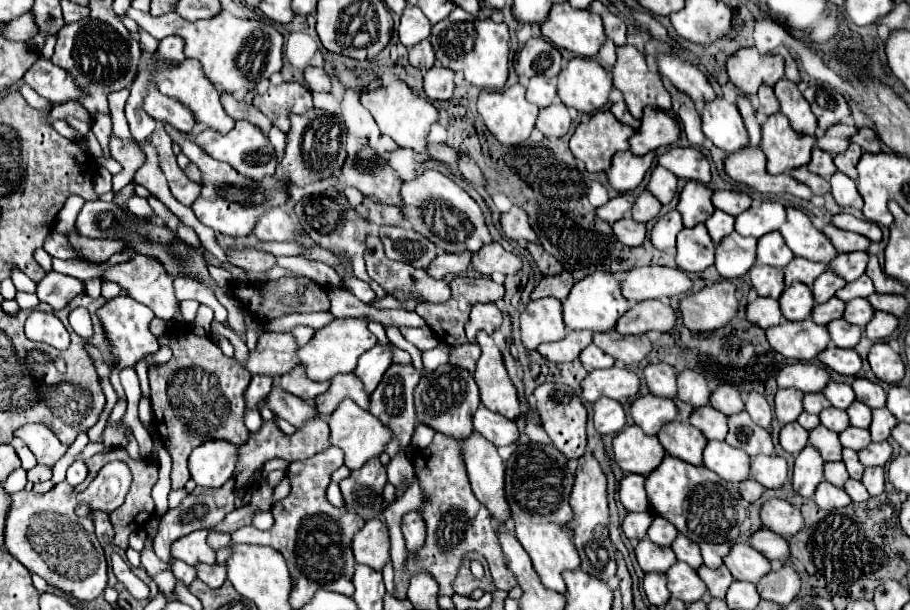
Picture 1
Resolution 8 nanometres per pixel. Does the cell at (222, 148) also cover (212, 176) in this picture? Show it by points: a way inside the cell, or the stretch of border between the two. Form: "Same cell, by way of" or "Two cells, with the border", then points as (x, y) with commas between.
Two cells, with the border (185, 136), (186, 140), (198, 145), (213, 159), (231, 165), (242, 176), (248, 177), (253, 181)

